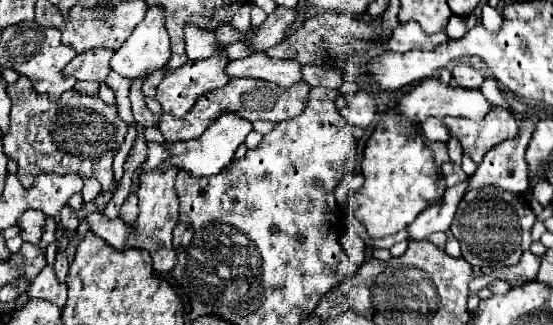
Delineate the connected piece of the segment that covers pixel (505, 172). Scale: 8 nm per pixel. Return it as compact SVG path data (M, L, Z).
M532 118L520 122L518 136L494 146L470 178L470 188L498 186L502 190L522 194L530 188L530 170L526 162L526 148L536 124Z

